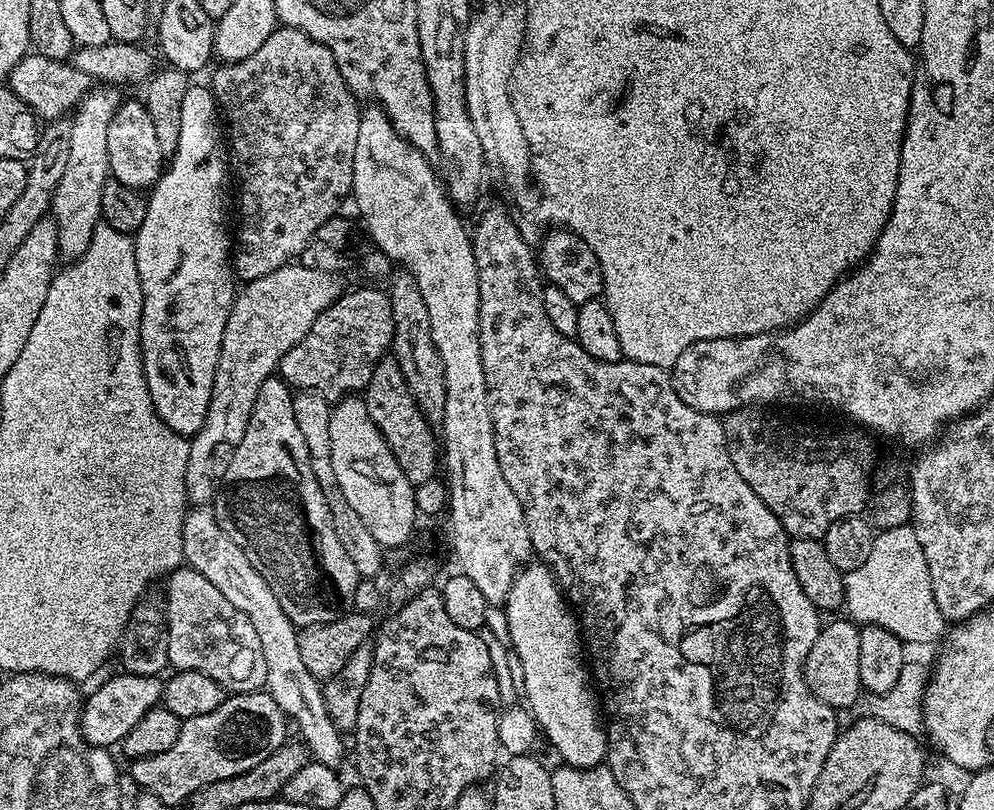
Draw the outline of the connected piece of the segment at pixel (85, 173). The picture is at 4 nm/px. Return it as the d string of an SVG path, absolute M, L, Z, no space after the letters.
M107 83L94 86L82 98L82 102L71 113L70 119L70 158L66 161L66 171L62 174L62 182L58 182L58 190L54 190L51 219L56 222L58 230L58 252L65 261L77 260L86 254L86 246L90 246L90 238L97 224L101 223L100 207L102 206L102 190L110 178L108 171L108 151L106 150L106 130L110 126L110 118L122 103L121 89Z

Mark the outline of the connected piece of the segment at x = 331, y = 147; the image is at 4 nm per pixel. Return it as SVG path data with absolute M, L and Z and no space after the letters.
M277 26L270 34L270 38L266 38L266 42L262 42L262 46L258 46L258 50L250 54L250 58L224 62L219 66L221 68L213 74L212 80L210 79L210 87L216 99L216 107L226 125L226 144L230 149L230 164L234 169L234 180L240 183L240 229L237 232L235 229L234 251L230 259L235 279L247 282L262 278L266 274L274 274L280 268L287 268L303 254L317 230L339 213L336 211L339 210L340 203L344 199L346 201L349 199L354 178L354 145L358 143L358 122L362 108L361 105L356 105L359 104L357 97L353 96L346 86L334 62L334 54L330 54L330 50L322 46L322 42L302 34L302 30Z

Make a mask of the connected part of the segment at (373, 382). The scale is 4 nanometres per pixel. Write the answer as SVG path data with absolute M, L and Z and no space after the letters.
M389 354L383 356L374 366L374 374L370 374L370 382L365 386L362 399L366 410L370 410L370 418L374 418L374 426L386 438L386 446L398 458L398 466L402 466L402 474L410 478L414 486L418 482L426 482L426 478L437 475L438 469L438 436L433 425L422 414L416 405L416 399L410 394L410 386L406 386L406 378L402 378L402 370L396 357Z

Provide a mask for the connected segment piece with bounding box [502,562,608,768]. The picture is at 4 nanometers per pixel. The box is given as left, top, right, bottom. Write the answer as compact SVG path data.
M529 562L520 571L516 573L514 582L510 586L508 591L508 598L504 601L502 605L502 611L504 611L504 620L508 623L508 634L506 633L507 639L510 641L511 651L514 653L515 663L518 665L518 676L522 681L522 696L528 699L526 702L526 708L531 712L531 716L540 728L544 731L544 736L546 739L552 743L552 748L561 756L563 763L570 768L598 768L605 763L608 754L608 734L606 731L605 721L602 719L600 721L600 716L602 717L602 704L598 699L597 689L594 687L593 677L590 675L589 665L586 663L586 649L582 643L582 633L580 630L580 625L568 603L564 599L563 592L560 591L560 586L556 582L555 576L552 575L551 568L546 564L541 564L539 562Z

